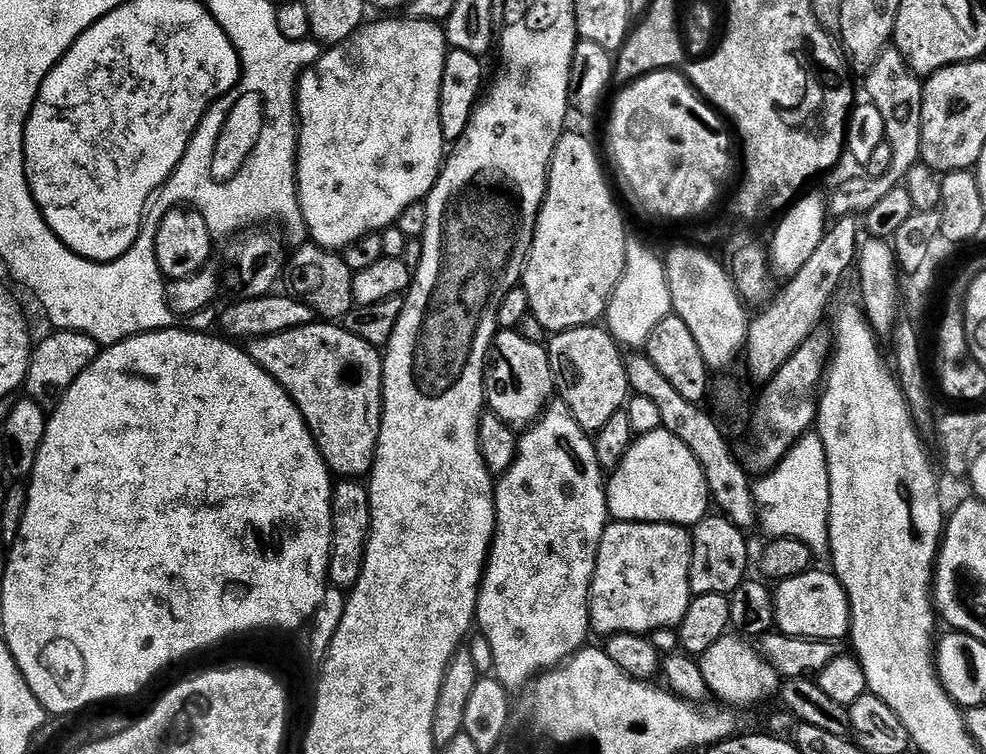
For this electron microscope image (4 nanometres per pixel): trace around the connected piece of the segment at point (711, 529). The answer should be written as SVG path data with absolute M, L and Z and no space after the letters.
M709 514L694 525L692 533L692 569L690 586L693 597L706 594L728 596L749 575L748 536L723 514Z

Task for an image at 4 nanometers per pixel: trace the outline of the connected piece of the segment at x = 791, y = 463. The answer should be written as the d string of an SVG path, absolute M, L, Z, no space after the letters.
M809 430L789 448L788 453L775 465L776 468L769 476L764 476L760 481L756 480L754 491L756 502L759 505L759 515L762 524L772 531L773 537L789 536L795 540L806 542L813 554L827 553L828 543L828 519L830 518L830 478L828 477L828 459L826 450L819 432Z

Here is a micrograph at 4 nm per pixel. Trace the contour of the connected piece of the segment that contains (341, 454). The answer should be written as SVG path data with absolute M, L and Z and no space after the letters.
M313 322L289 332L249 339L246 351L248 357L258 362L262 370L269 372L294 401L329 469L340 478L367 477L376 460L380 423L384 417L384 362L381 349L358 338L339 323Z

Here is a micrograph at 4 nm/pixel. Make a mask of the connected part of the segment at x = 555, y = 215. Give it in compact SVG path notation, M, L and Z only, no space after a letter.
M565 131L548 167L548 193L536 219L532 249L524 264L522 287L528 295L531 319L536 319L548 334L587 328L605 319L608 303L619 285L626 266L626 250L630 233L624 229L624 216L604 181L600 156L596 148L580 132Z

